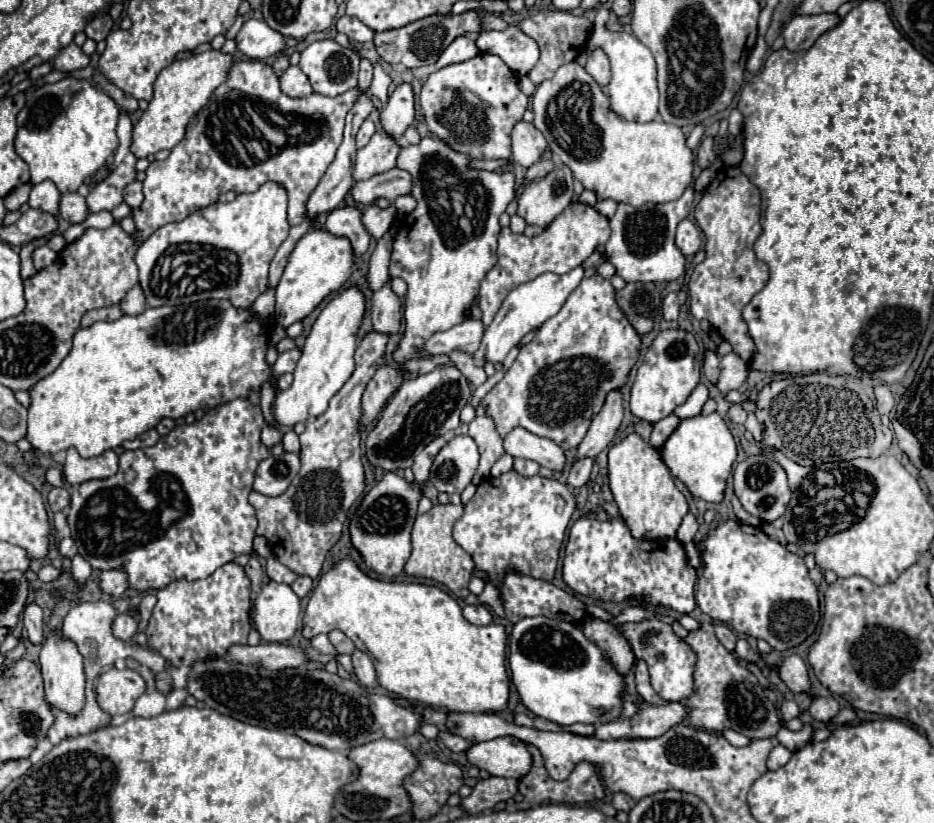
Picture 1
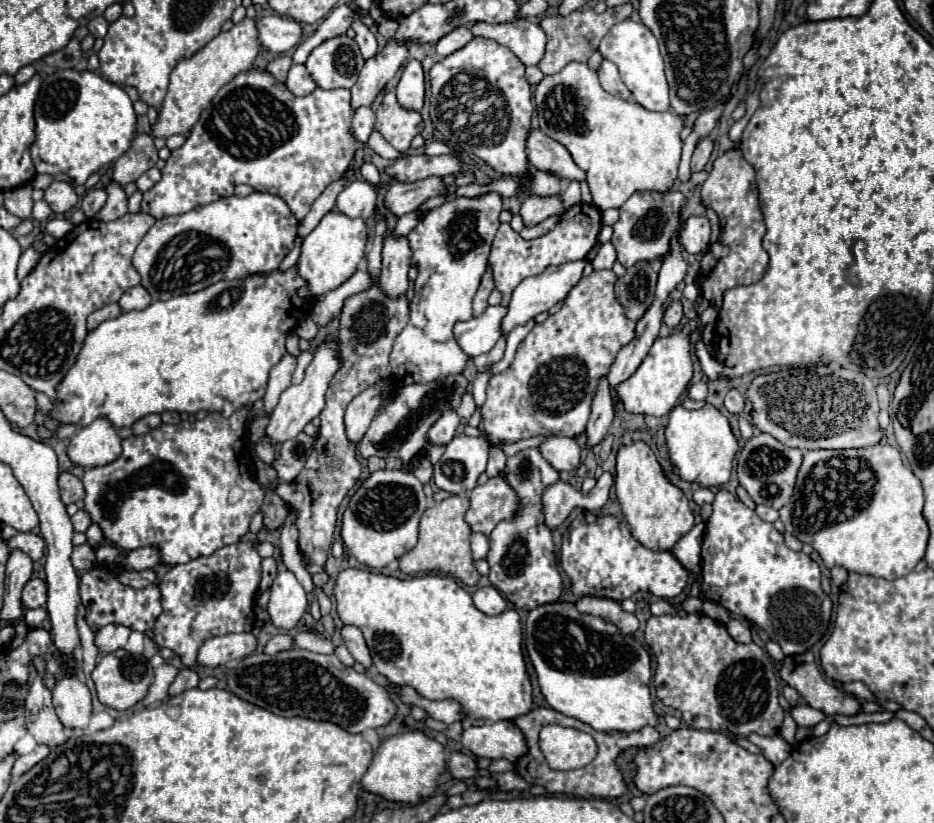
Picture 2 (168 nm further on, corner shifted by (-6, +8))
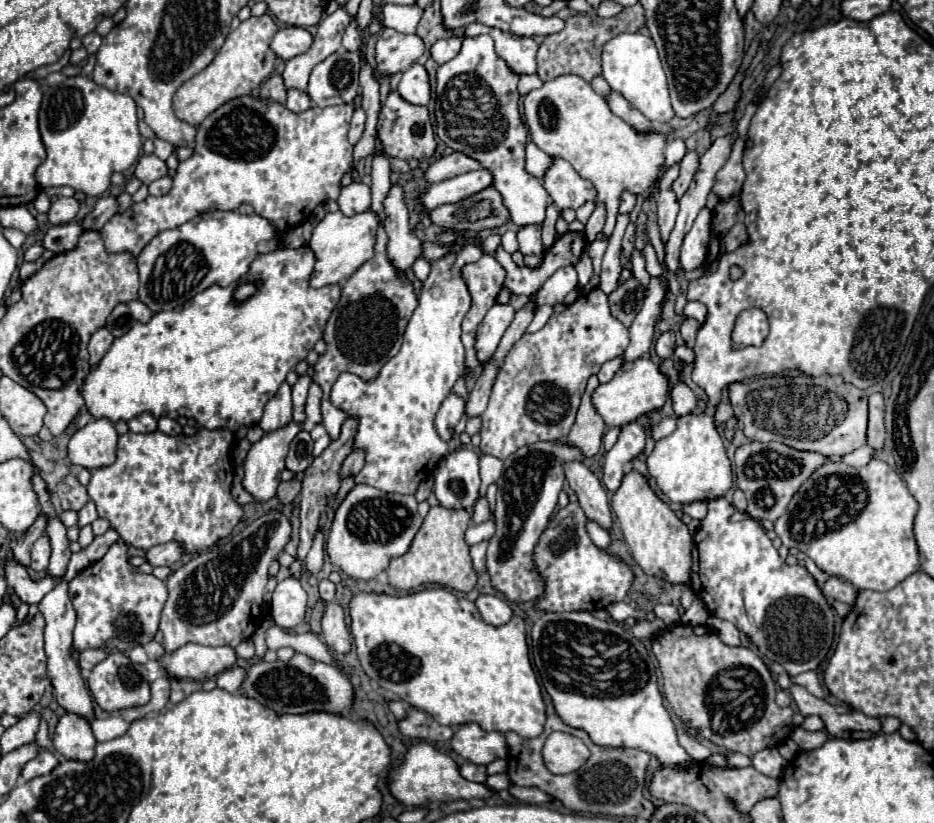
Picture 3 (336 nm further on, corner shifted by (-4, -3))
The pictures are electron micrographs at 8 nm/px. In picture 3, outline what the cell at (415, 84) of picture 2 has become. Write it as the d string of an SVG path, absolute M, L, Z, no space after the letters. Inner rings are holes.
M413 64L403 72L403 78L397 86L397 92L409 100L411 104L427 104L431 96L431 84L429 84L429 74L425 66Z

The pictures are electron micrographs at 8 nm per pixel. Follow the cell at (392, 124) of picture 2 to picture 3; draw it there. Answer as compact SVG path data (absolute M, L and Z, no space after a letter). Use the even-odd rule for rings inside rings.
M391 92L387 96L387 102L379 114L379 124L377 124L385 154L389 158L415 158L415 160L429 160L437 148L435 140L435 130L429 118L429 108L427 106L415 106L407 100L403 100L397 92Z

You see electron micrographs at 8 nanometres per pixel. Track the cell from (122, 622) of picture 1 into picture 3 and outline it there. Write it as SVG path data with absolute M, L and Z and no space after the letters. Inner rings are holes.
M91 648L91 650L81 652L81 654L79 654L79 668L81 668L81 672L83 672L83 674L89 674L91 668L93 668L97 662L101 662L105 656L107 656L107 652L105 652L105 650L97 650L97 648Z

